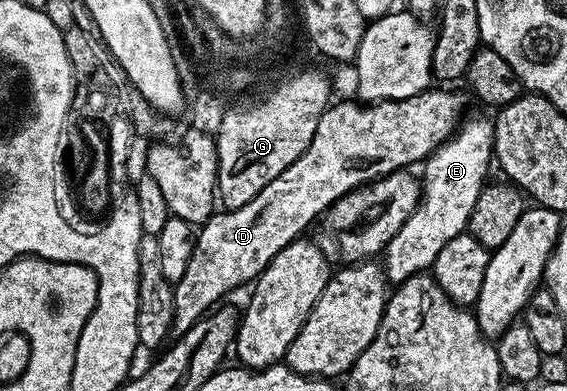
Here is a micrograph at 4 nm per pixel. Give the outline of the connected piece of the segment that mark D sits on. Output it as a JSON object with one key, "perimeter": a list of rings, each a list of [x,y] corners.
{"perimeter":[[[428,89],[413,97],[404,99],[386,99],[380,103],[354,101],[355,103],[332,102],[327,110],[321,113],[317,121],[317,129],[313,133],[313,141],[253,201],[240,207],[220,210],[198,228],[195,237],[193,257],[189,257],[189,266],[185,269],[185,277],[173,284],[175,289],[175,326],[176,336],[183,335],[198,319],[203,318],[220,302],[222,295],[238,289],[242,283],[250,284],[258,279],[267,268],[269,261],[285,249],[293,240],[300,238],[303,231],[322,211],[326,212],[341,196],[348,195],[356,187],[362,187],[392,171],[410,168],[410,163],[422,164],[442,143],[454,136],[464,122],[463,99],[455,89]]]}

